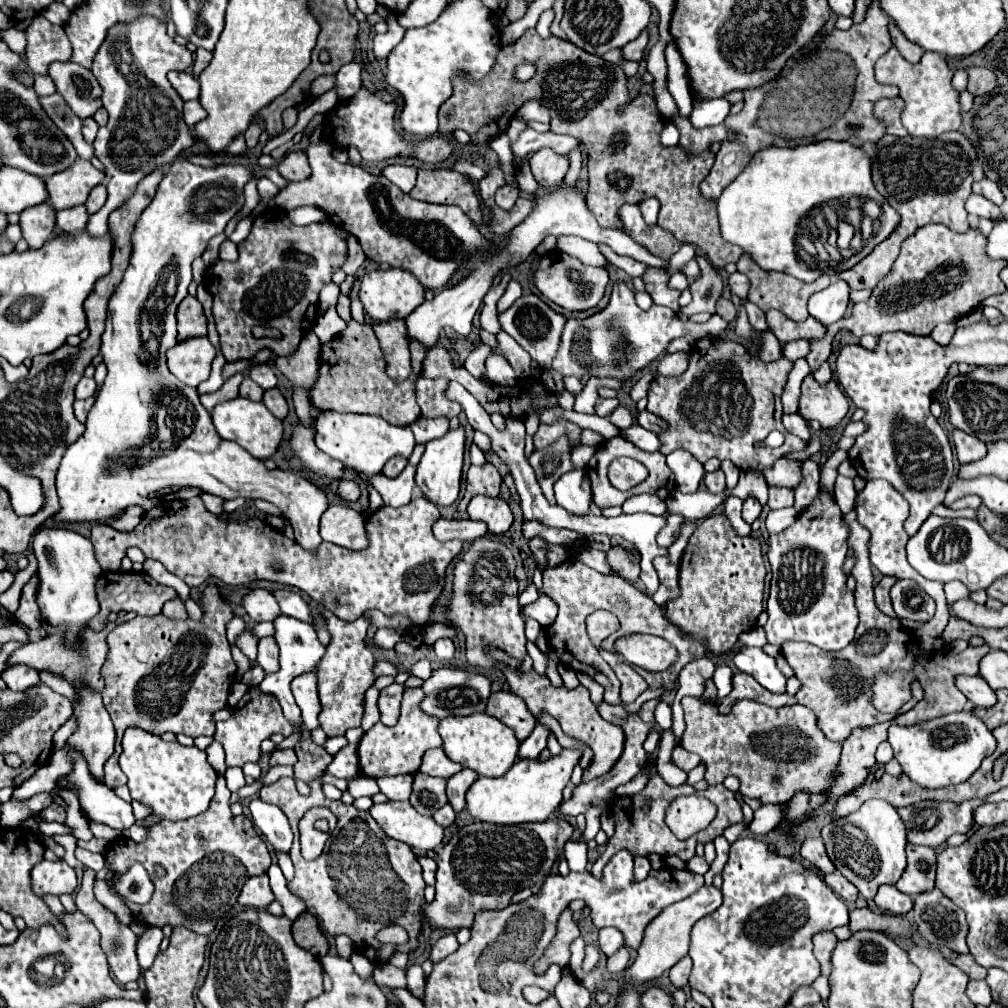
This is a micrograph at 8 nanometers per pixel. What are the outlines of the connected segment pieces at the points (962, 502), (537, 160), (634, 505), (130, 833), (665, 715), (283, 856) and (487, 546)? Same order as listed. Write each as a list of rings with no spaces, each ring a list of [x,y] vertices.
[[[964,496],[964,498],[956,500],[950,508],[952,510],[960,510],[960,508],[974,508],[974,510],[978,510],[980,504],[982,504],[982,500],[978,496]]]
[[[542,148],[530,158],[530,168],[540,186],[554,188],[568,172],[568,156],[552,152],[552,148]]]
[[[638,494],[638,496],[632,496],[628,498],[624,504],[622,504],[622,510],[626,514],[636,514],[636,512],[648,512],[648,514],[656,514],[656,516],[662,516],[666,512],[666,504],[662,498],[654,496],[654,494]]]
[[[134,824],[134,826],[130,826],[128,830],[124,830],[122,834],[124,834],[126,838],[132,838],[134,842],[144,842],[144,840],[146,840],[148,830],[146,830],[146,828],[142,828],[142,826],[138,826],[138,824]]]
[[[660,702],[660,704],[656,706],[654,718],[656,718],[656,722],[658,722],[658,726],[660,726],[662,730],[668,730],[668,724],[672,724],[672,710],[670,710],[670,706],[668,706],[666,702]]]
[[[276,852],[276,860],[278,860],[278,866],[282,868],[284,876],[290,880],[294,876],[294,868],[292,868],[292,860],[290,860],[290,854],[288,852]]]
[[[484,536],[474,540],[454,566],[454,586],[452,596],[444,606],[444,616],[466,636],[466,656],[472,666],[500,668],[484,652],[486,644],[494,644],[514,658],[524,658],[526,654],[524,620],[518,612],[518,580],[514,576],[516,562],[512,556],[506,558],[506,554],[510,552],[506,552],[502,542]]]

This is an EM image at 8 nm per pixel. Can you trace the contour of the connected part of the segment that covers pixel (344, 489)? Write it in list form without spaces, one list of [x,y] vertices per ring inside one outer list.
[[[340,480],[340,486],[338,486],[338,496],[346,502],[356,502],[360,498],[360,488],[356,482],[352,480]]]

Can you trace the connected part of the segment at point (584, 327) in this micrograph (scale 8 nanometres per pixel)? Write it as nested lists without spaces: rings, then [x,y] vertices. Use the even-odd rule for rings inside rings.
[[[616,282],[610,302],[602,312],[586,320],[572,318],[566,322],[562,338],[560,338],[560,348],[552,360],[552,368],[564,376],[570,376],[570,374],[584,376],[588,372],[592,376],[630,378],[636,370],[648,366],[654,358],[664,354],[668,342],[682,336],[692,336],[694,340],[700,340],[706,336],[720,336],[720,338],[728,338],[746,346],[752,358],[758,358],[758,352],[760,352],[760,338],[738,336],[734,326],[730,326],[718,314],[712,314],[712,318],[706,324],[694,324],[694,322],[678,320],[676,312],[664,306],[652,306],[650,310],[640,310],[634,302],[634,290],[622,282]]]

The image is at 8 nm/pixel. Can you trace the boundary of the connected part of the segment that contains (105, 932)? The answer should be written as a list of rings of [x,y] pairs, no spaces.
[[[86,870],[86,872],[84,872],[82,886],[80,886],[78,894],[76,894],[76,906],[78,906],[84,914],[88,914],[88,916],[92,918],[92,922],[96,924],[96,928],[100,930],[100,934],[102,934],[100,946],[102,946],[106,958],[108,958],[110,970],[112,970],[112,974],[118,978],[118,982],[124,986],[126,982],[132,982],[132,980],[138,978],[138,974],[140,974],[140,966],[138,966],[138,960],[136,960],[136,940],[138,940],[138,936],[130,930],[130,926],[118,922],[118,918],[94,898],[92,884],[94,884],[94,872],[92,872],[92,870]]]

